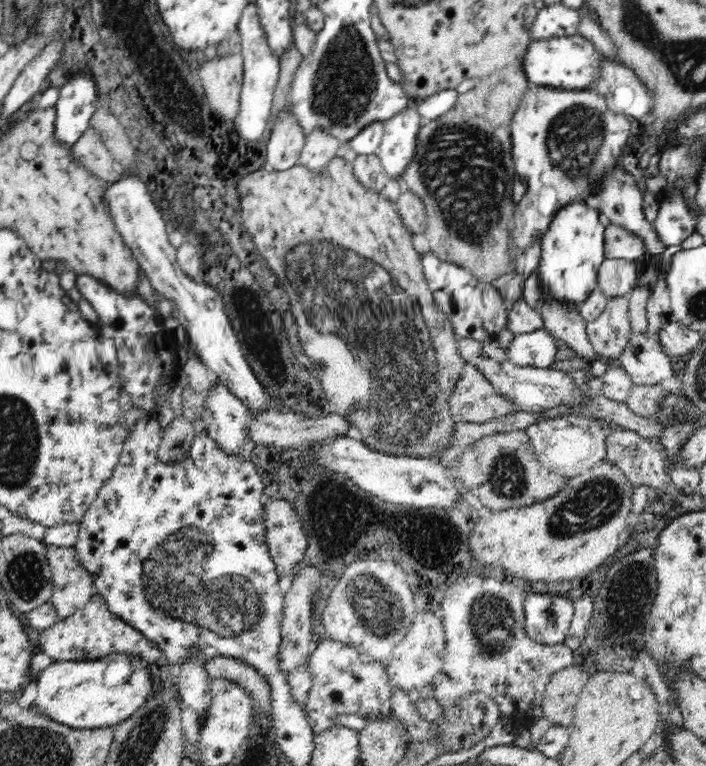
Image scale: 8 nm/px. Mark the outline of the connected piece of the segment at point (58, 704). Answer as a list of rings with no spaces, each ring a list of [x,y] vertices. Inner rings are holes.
[[[116,652],[98,660],[58,661],[39,672],[34,680],[37,697],[32,709],[56,723],[76,729],[116,727],[154,696],[149,665],[136,654]]]

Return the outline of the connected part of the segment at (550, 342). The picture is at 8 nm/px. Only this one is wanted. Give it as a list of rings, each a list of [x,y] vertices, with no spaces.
[[[540,329],[514,335],[503,349],[506,358],[516,366],[548,368],[555,359],[558,340]]]

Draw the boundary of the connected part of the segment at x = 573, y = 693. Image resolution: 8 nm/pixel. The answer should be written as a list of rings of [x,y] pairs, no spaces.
[[[574,666],[563,668],[551,676],[543,696],[542,709],[552,725],[562,724],[570,728],[575,720],[575,704],[578,704],[579,694],[586,688],[589,678],[586,672],[580,672]]]

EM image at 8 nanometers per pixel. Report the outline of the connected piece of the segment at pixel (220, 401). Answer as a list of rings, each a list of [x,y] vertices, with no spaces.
[[[221,383],[202,410],[204,431],[226,456],[240,456],[244,452],[244,446],[251,440],[250,420],[249,410]]]

